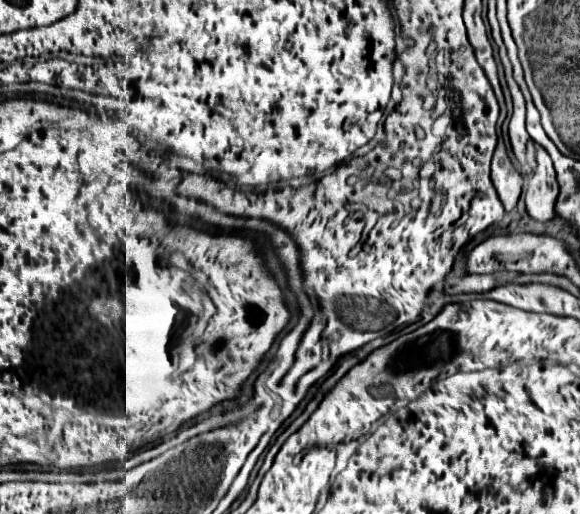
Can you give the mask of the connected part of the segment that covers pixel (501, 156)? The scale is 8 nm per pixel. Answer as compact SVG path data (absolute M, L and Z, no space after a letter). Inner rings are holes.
M503 139L499 141L499 145L495 149L490 168L491 181L493 181L493 185L495 185L497 193L499 193L499 199L501 199L503 207L505 207L505 211L511 211L519 201L521 187L523 187L523 177L513 167L513 163L511 163L511 159L507 155Z

